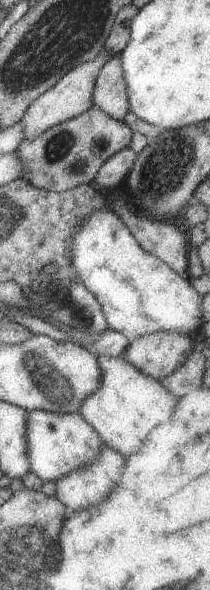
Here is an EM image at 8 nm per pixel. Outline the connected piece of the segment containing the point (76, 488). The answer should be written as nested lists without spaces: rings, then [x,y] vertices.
[[[105,444],[101,456],[97,456],[95,462],[91,462],[86,468],[81,468],[81,470],[55,481],[57,497],[67,506],[71,506],[73,510],[83,510],[85,506],[93,508],[101,502],[105,502],[113,494],[113,490],[117,490],[117,484],[121,482],[125,468],[127,468],[127,460],[125,454],[121,454],[119,450]]]

